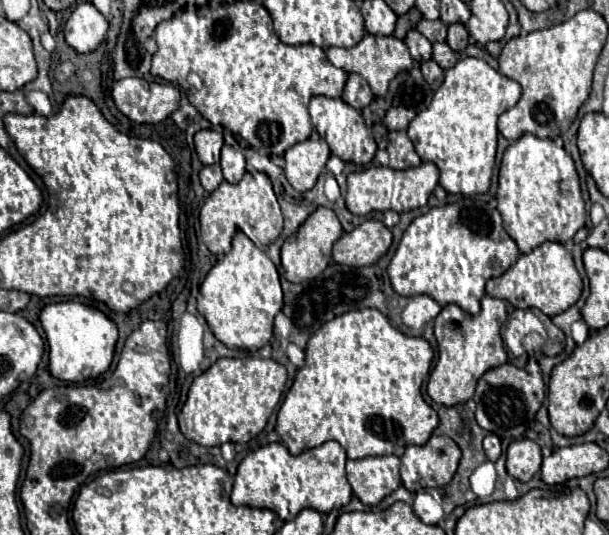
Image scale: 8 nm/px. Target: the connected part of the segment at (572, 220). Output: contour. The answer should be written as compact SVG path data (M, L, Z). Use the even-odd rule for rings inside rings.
M529 132L511 142L499 168L497 210L503 216L507 234L517 242L523 254L535 250L545 240L561 244L571 240L587 218L579 174L571 154L559 142L537 138Z

